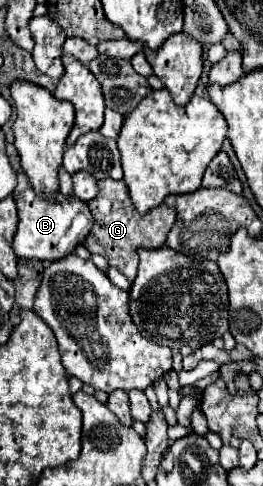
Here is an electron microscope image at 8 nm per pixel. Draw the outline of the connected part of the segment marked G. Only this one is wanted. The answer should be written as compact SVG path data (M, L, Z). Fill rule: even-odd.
M114 179L98 181L98 195L92 201L88 201L88 207L94 215L94 227L82 245L90 253L106 257L110 267L116 267L130 281L136 279L136 269L138 269L136 249L138 247L148 247L148 249L162 247L166 243L168 231L172 229L172 225L176 221L176 211L172 207L168 207L166 203L150 209L146 215L140 215L130 201L126 183L114 181Z

